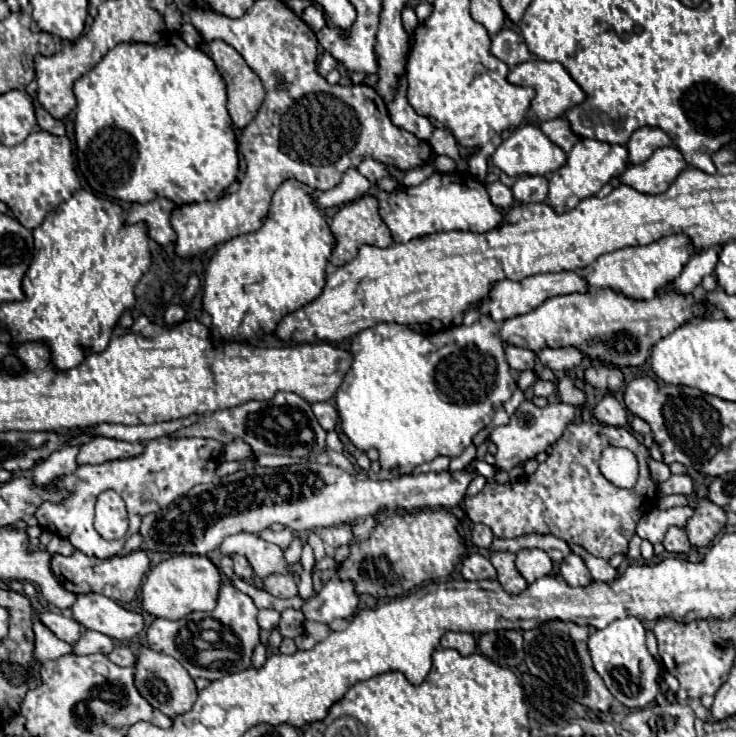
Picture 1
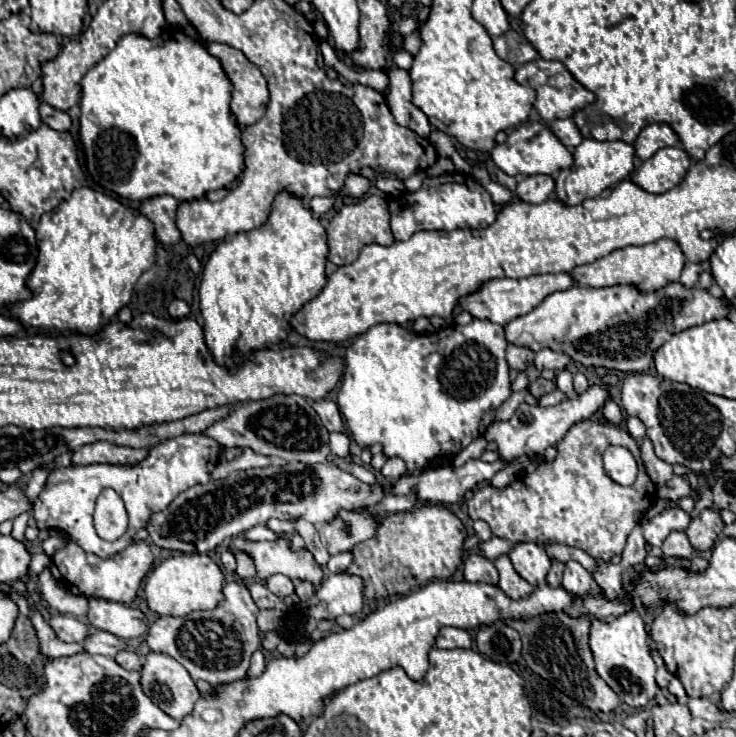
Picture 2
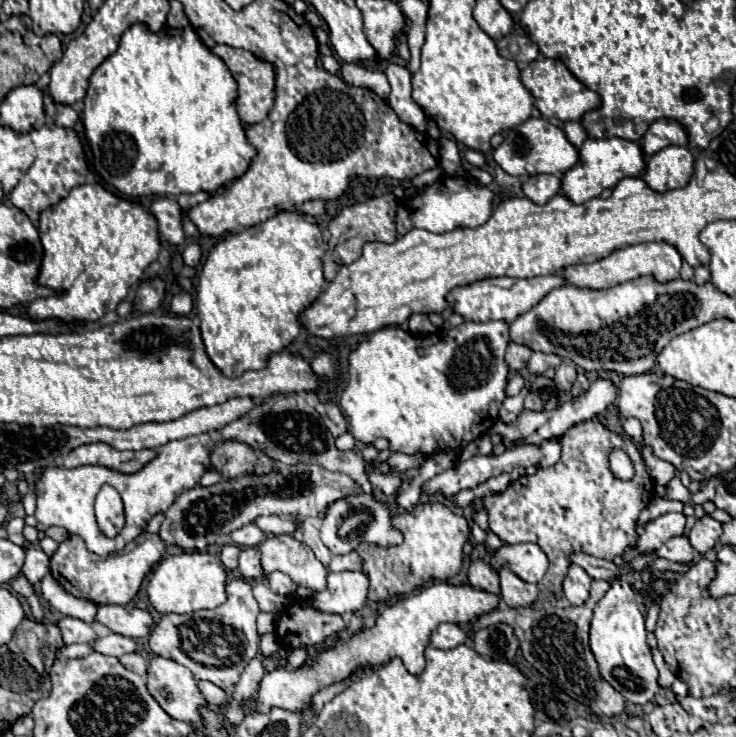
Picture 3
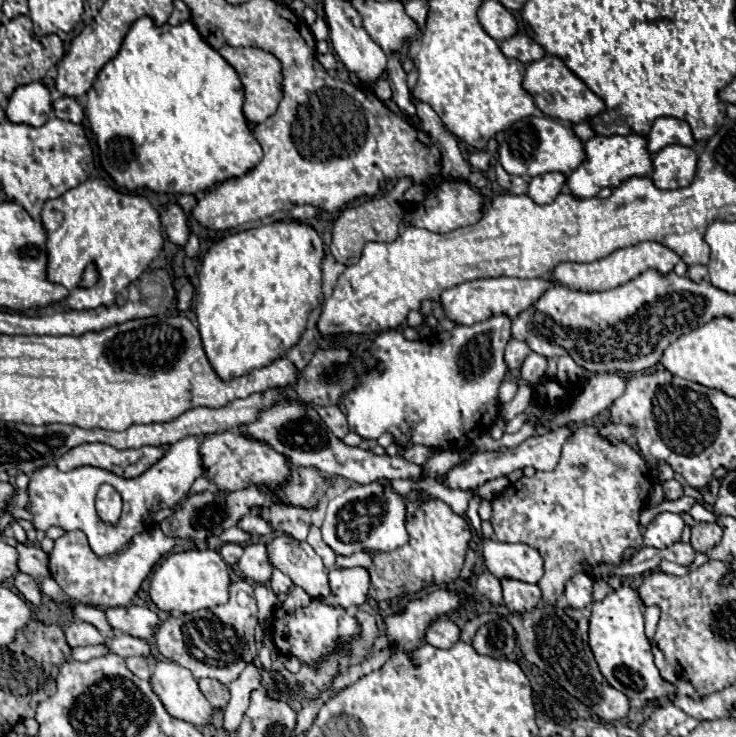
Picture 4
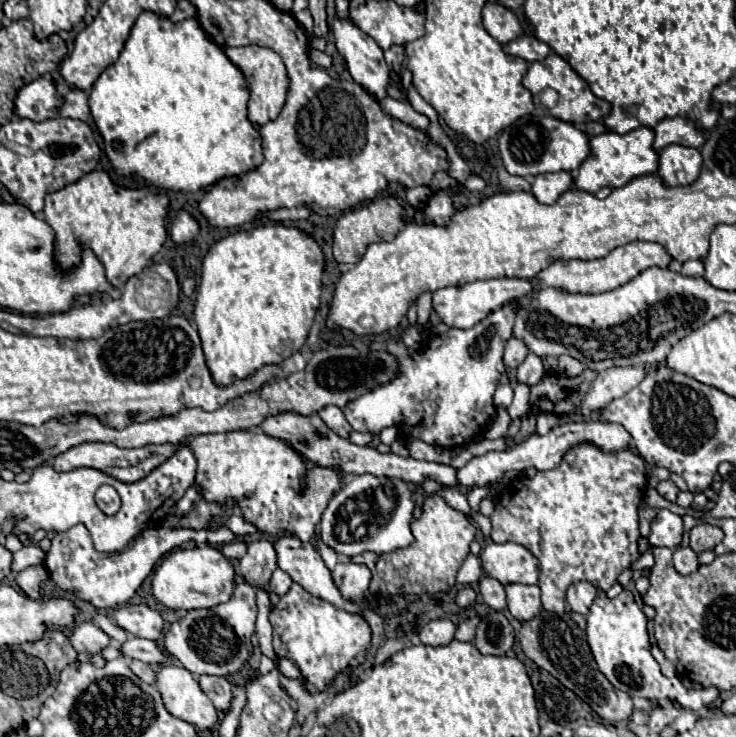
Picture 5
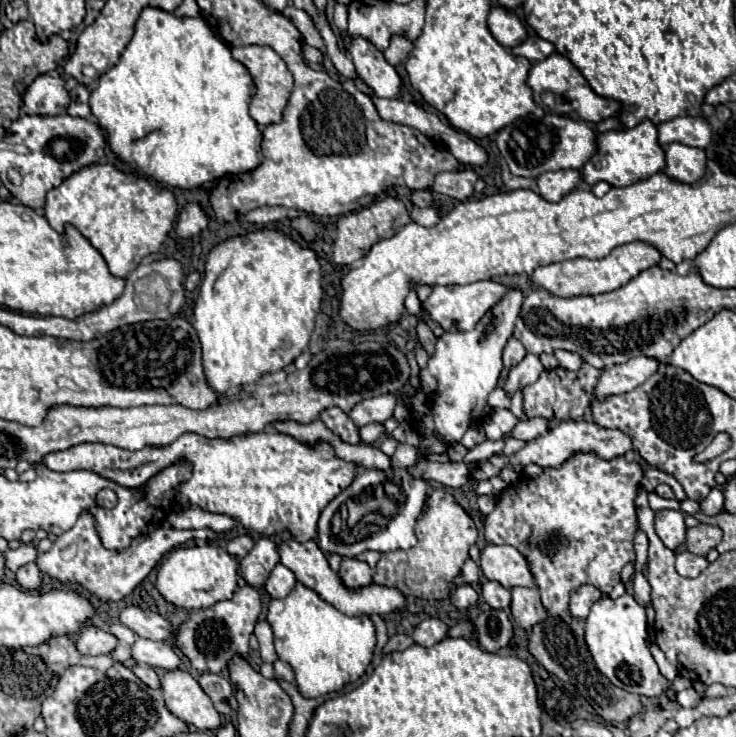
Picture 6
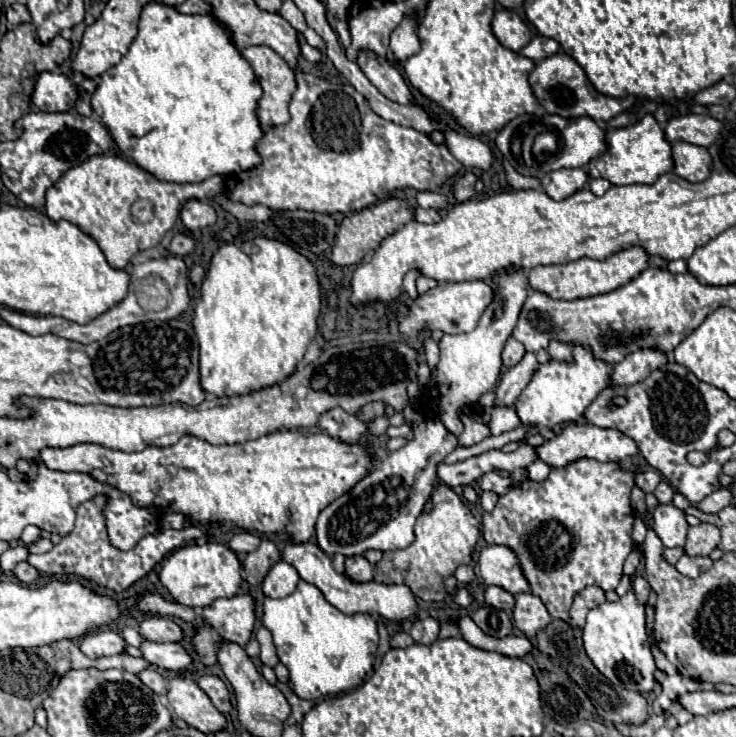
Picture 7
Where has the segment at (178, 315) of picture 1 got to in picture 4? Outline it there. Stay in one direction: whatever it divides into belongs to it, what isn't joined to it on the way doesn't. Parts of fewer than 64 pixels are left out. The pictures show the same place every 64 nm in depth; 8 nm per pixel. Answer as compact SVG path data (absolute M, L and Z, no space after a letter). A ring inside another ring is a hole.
M188 282L188 284L184 284L184 286L180 288L180 292L178 292L178 308L180 308L180 310L188 310L192 296L194 296L194 288L192 288L192 284Z

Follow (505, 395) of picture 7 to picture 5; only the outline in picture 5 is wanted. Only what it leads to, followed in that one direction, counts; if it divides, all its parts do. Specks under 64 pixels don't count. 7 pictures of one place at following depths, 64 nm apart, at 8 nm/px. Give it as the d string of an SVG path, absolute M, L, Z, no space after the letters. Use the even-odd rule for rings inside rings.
M528 354L526 360L520 364L520 368L516 368L516 382L524 382L528 386L532 384L538 384L544 376L544 366L542 366L542 358L538 358L536 354Z

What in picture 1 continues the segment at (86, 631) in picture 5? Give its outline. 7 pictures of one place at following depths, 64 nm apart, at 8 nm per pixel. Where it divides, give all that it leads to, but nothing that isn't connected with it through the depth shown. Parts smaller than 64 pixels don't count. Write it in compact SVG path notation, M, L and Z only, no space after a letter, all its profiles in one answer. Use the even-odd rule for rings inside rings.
M44 612L44 614L38 614L38 618L42 620L42 624L46 624L64 642L76 644L76 640L82 636L82 626L76 624L76 620L72 620L70 616Z

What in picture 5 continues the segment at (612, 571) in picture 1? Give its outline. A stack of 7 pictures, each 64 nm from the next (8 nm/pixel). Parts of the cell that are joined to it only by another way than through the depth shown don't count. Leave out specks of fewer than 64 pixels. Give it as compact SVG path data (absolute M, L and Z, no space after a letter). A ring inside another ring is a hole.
M624 590L620 596L612 598L612 600L596 598L586 618L588 618L588 626L586 626L588 646L598 664L598 670L618 690L624 690L630 696L642 696L648 700L669 698L692 710L698 710L702 706L712 703L719 696L720 691L716 687L699 690L688 689L682 686L682 681L678 676L670 679L660 672L658 662L650 654L650 638L646 632L648 618L642 612L642 608L636 604L632 592Z

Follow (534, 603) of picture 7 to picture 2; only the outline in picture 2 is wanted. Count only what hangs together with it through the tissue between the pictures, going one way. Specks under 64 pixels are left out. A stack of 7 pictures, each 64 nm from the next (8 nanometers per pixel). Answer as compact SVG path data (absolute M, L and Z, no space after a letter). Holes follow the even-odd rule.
M502 554L500 558L496 558L494 566L496 566L498 572L500 572L500 584L498 584L498 586L504 590L504 594L506 594L508 598L512 598L512 600L522 600L522 598L526 598L526 596L532 594L534 586L528 584L524 578L518 576L518 572L514 570L514 566L512 566L512 562L510 562L508 556Z

